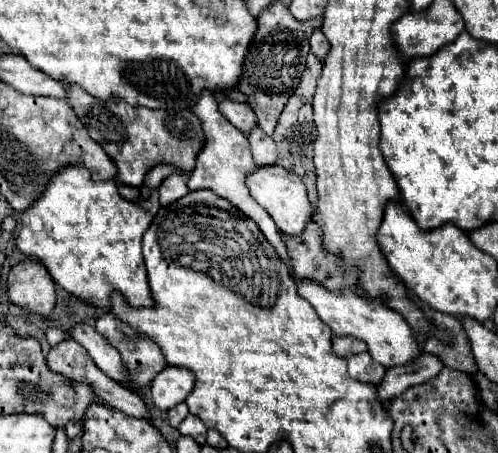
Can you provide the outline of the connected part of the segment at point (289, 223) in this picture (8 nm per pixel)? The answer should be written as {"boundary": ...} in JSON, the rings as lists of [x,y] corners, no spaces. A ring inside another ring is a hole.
{"boundary":[[[274,164],[274,166],[258,166],[254,172],[246,176],[246,184],[250,190],[250,196],[272,216],[276,226],[286,234],[300,234],[304,230],[306,220],[312,214],[312,206],[306,198],[306,186],[304,182],[290,170]]]}

